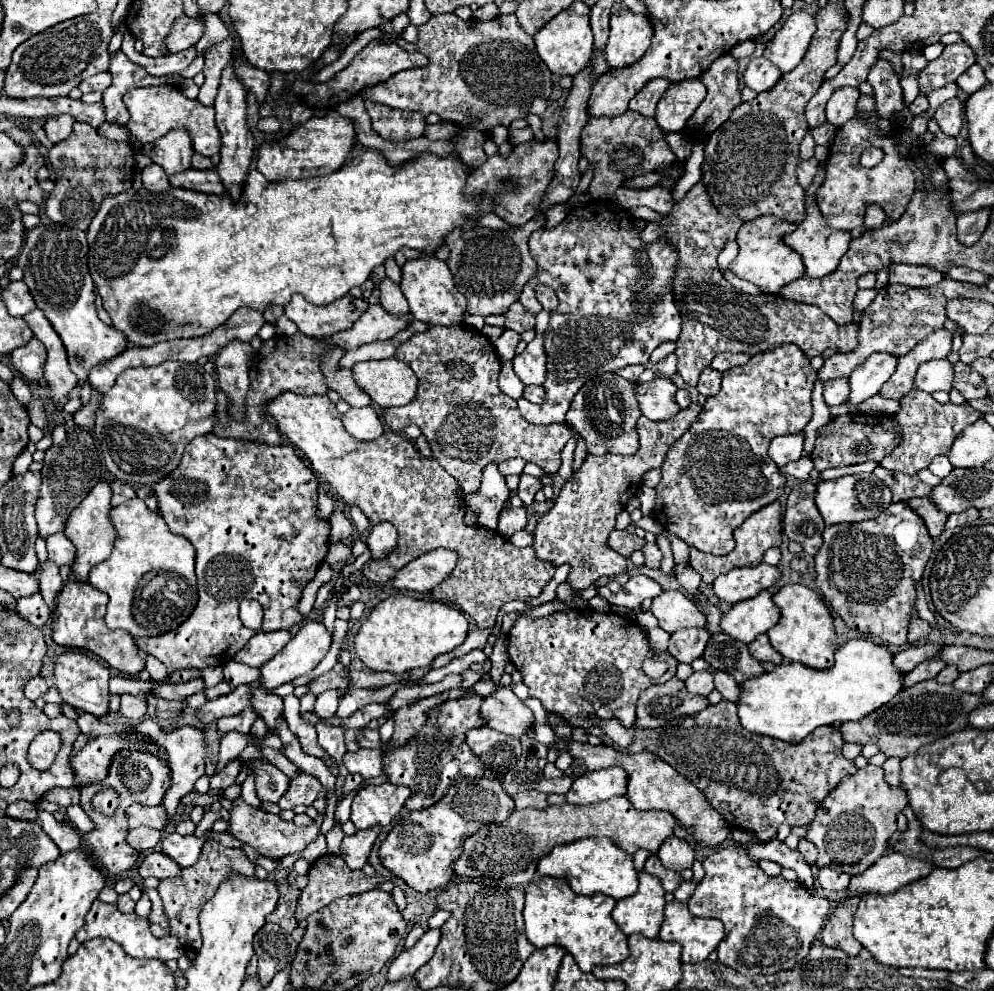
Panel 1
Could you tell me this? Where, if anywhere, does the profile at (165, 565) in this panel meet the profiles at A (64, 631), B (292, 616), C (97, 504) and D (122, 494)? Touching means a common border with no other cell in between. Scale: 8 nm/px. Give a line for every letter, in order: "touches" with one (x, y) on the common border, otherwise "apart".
A: touches (106, 610)
B: touches (194, 573)
C: touches (111, 547)
D: touches (123, 501)

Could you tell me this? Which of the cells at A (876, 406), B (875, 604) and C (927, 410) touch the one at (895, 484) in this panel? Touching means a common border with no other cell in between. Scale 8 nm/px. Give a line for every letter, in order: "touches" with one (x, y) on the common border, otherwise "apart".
A: apart
B: touches (900, 501)
C: touches (896, 470)

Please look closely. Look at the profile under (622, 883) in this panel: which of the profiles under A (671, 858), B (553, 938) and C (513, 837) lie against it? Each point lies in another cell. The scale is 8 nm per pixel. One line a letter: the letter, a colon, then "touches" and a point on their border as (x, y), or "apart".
A: apart
B: touches (574, 890)
C: touches (578, 840)

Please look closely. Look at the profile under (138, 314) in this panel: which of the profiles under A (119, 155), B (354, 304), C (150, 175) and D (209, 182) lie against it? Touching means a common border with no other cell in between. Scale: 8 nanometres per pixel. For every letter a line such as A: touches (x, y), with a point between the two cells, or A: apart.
A: touches (103, 200)
B: touches (312, 302)
C: touches (155, 192)
D: touches (197, 191)

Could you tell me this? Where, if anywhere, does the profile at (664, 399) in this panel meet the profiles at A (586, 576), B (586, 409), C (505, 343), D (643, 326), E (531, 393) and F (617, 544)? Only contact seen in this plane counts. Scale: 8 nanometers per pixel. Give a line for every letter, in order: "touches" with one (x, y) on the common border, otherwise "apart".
A: touches (659, 420)
B: touches (636, 400)
C: apart
D: apart
E: apart
F: apart

